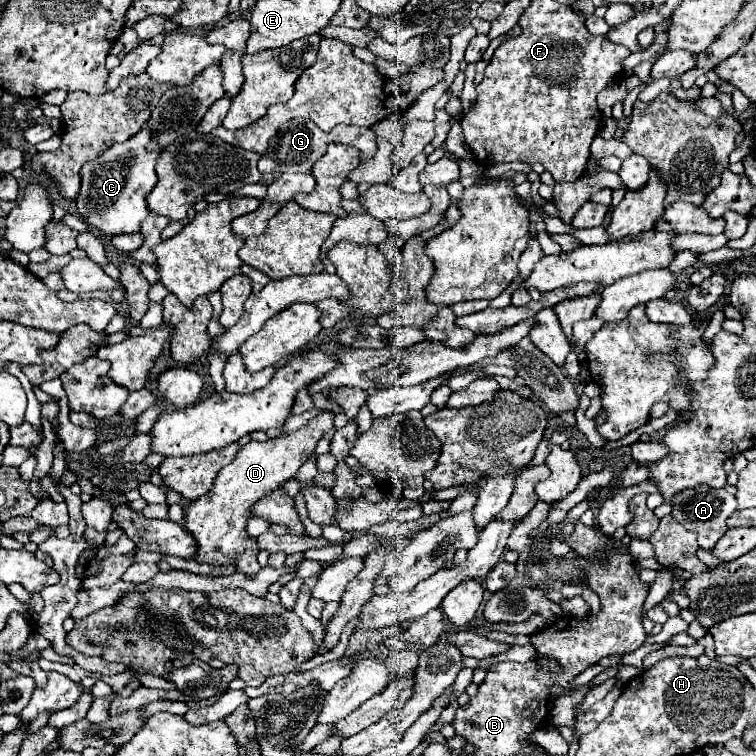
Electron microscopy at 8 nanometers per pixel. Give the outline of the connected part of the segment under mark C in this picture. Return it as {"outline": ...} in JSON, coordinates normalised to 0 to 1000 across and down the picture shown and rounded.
{"outline":[[[190,167],[180,180],[169,183],[167,188],[148,190],[135,206],[111,217],[106,225],[108,249],[101,262],[101,272],[106,286],[140,312],[151,310],[169,310],[183,307],[185,294],[196,286],[196,270],[190,259],[201,254],[206,246],[206,212],[212,201],[196,201],[196,185],[201,185],[201,175]]]}

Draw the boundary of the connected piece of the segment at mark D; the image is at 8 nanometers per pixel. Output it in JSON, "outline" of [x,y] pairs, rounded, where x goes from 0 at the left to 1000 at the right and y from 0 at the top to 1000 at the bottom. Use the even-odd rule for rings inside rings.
{"outline":[[[429,542],[392,571],[381,571],[368,579],[357,579],[352,585],[323,587],[315,595],[310,611],[296,616],[286,627],[280,646],[267,659],[262,659],[251,672],[246,672],[246,698],[249,704],[254,704],[254,709],[262,717],[259,741],[265,746],[288,746],[288,749],[310,746],[315,757],[323,757],[323,759],[344,757],[344,746],[339,743],[336,712],[331,712],[323,704],[323,696],[331,685],[328,680],[331,669],[349,653],[360,651],[362,646],[373,643],[378,635],[389,632],[392,624],[394,624],[393,634],[398,644],[413,639],[421,626],[419,601],[415,601],[418,587],[439,566],[442,566],[442,545]],[[312,735],[315,735],[315,743],[310,743]]]}

